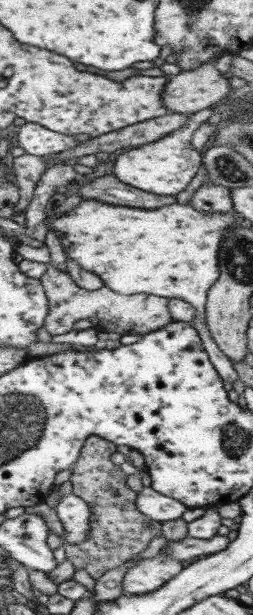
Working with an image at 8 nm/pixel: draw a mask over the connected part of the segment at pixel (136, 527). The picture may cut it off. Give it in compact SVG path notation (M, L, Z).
M90 436L83 444L82 456L78 462L69 466L72 471L70 481L74 489L73 493L83 497L83 501L89 507L89 537L80 544L63 541L63 548L67 559L74 565L74 568L84 568L93 579L99 578L107 570L125 564L140 552L144 552L148 542L154 536L161 534L161 522L150 520L148 516L138 511L137 494L133 490L125 488L125 474L119 470L120 466L109 460L111 452L116 452L116 446L110 441L99 436Z

